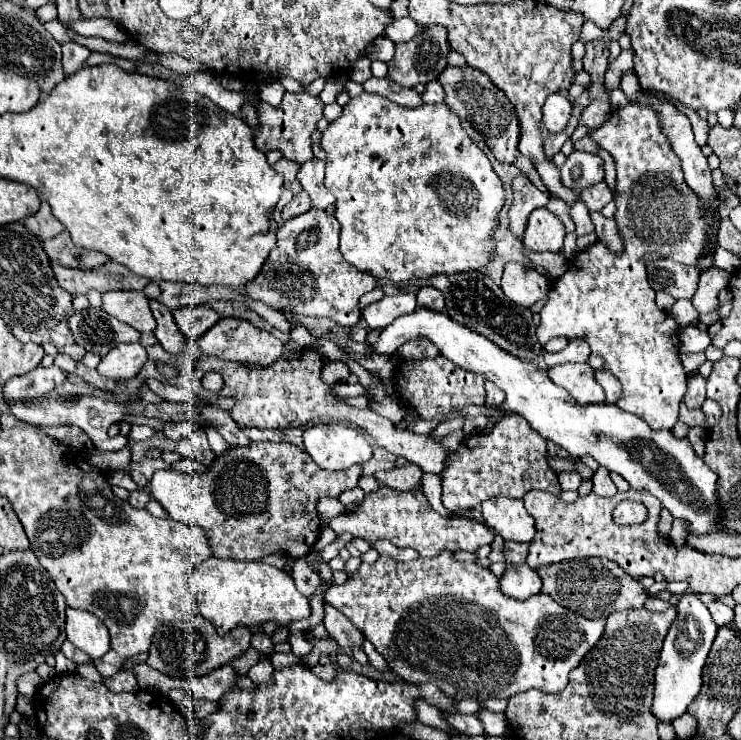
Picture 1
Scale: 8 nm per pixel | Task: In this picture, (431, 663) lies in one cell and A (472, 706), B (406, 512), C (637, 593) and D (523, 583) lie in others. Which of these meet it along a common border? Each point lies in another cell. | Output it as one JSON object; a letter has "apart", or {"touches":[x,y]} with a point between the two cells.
{"A":{"touches":[467,697]},"B":{"touches":[438,555]},"C":{"touches":[569,608]},"D":{"touches":[514,598]}}

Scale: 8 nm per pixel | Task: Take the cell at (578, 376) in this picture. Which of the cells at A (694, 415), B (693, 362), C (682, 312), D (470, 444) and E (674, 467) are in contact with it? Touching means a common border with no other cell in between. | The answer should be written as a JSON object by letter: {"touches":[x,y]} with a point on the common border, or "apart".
{"A":"apart","B":"apart","C":"apart","D":"apart","E":{"touches":[570,393]}}

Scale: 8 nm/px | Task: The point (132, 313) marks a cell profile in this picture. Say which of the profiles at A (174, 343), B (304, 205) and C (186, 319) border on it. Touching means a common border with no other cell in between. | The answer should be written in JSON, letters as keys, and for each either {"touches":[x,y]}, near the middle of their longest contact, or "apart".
{"A":{"touches":[152,316]},"B":"apart","C":"apart"}

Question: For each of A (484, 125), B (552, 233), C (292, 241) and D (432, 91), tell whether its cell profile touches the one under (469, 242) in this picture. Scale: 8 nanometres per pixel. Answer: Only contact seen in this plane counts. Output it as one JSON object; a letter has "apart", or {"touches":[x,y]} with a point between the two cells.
{"A":{"touches":[451,110]},"B":"apart","C":{"touches":[344,257]},"D":{"touches":[434,104]}}

